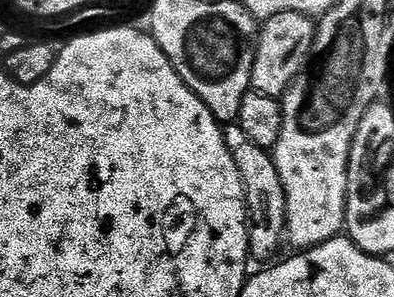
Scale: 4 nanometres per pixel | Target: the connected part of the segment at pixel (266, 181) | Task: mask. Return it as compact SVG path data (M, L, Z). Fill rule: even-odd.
M230 124L224 130L226 136L226 147L236 160L236 168L242 177L242 190L246 193L246 212L248 215L248 225L250 227L250 258L270 258L278 250L278 245L283 245L286 232L286 201L284 200L284 188L280 184L280 176L276 172L276 164L270 150L265 150L256 145L252 140L248 140L248 132L237 124Z

